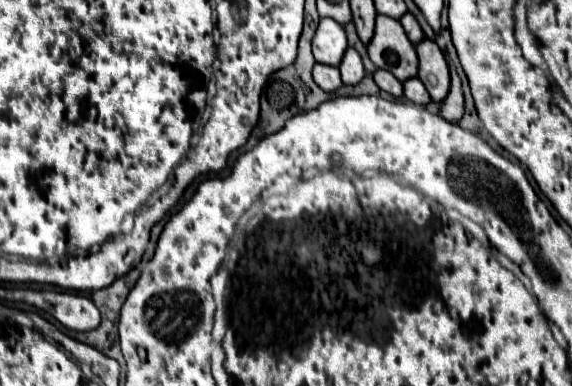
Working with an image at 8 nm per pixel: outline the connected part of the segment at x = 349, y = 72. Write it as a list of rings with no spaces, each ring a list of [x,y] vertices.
[[[354,47],[346,49],[344,59],[342,59],[338,69],[342,73],[344,85],[356,85],[364,77],[364,65],[362,65],[362,59],[360,59],[360,55],[358,55],[358,51]]]

